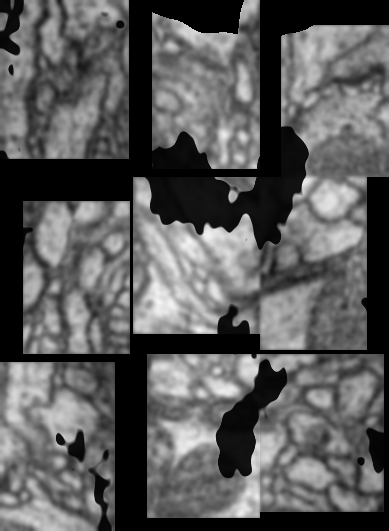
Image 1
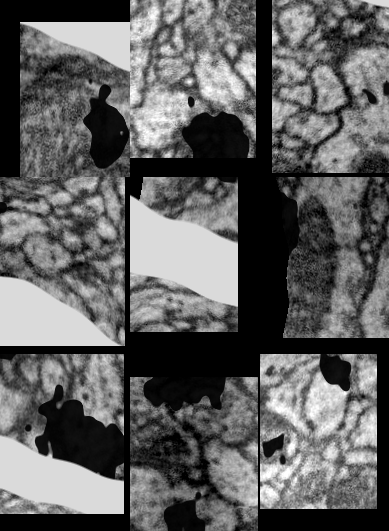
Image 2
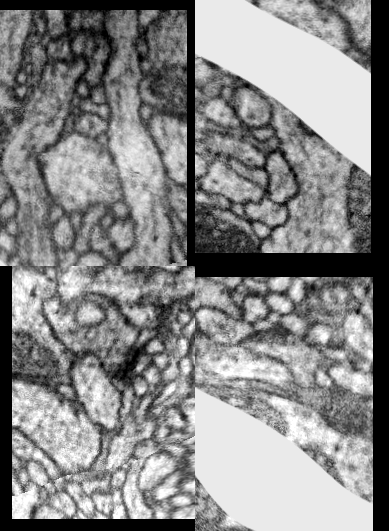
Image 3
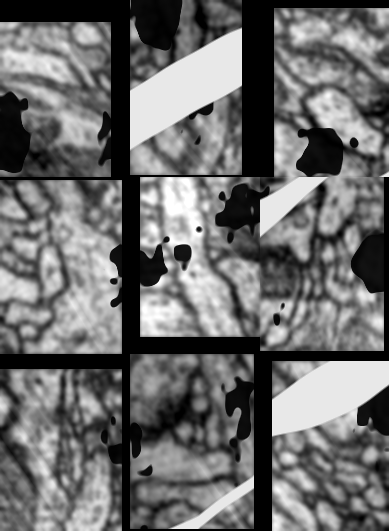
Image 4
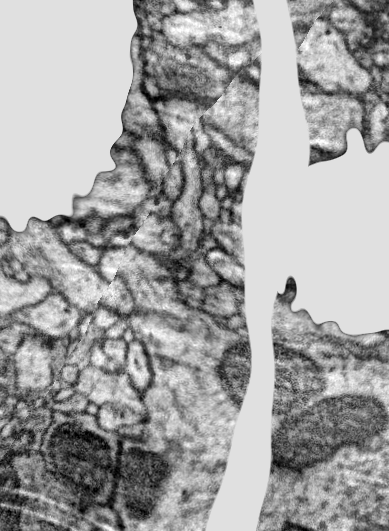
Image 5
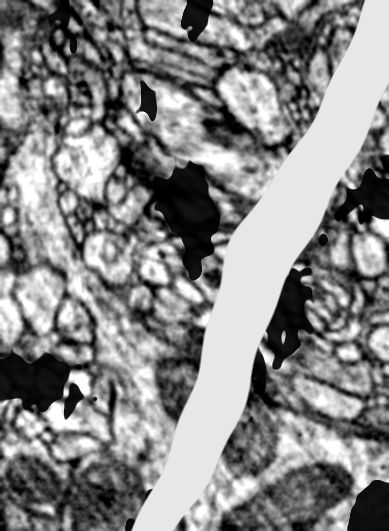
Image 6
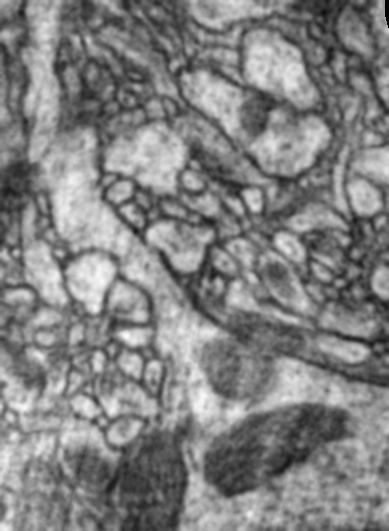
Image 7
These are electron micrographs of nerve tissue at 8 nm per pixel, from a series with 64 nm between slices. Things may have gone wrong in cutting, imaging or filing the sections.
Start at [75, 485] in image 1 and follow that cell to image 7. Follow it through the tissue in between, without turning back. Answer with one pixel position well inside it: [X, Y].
[120, 191]

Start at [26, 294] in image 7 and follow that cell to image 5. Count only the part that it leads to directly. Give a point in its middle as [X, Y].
[8, 339]

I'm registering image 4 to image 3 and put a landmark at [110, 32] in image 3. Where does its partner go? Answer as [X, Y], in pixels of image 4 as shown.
[166, 195]

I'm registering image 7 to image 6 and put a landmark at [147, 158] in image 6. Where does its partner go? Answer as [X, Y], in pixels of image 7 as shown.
[219, 154]

